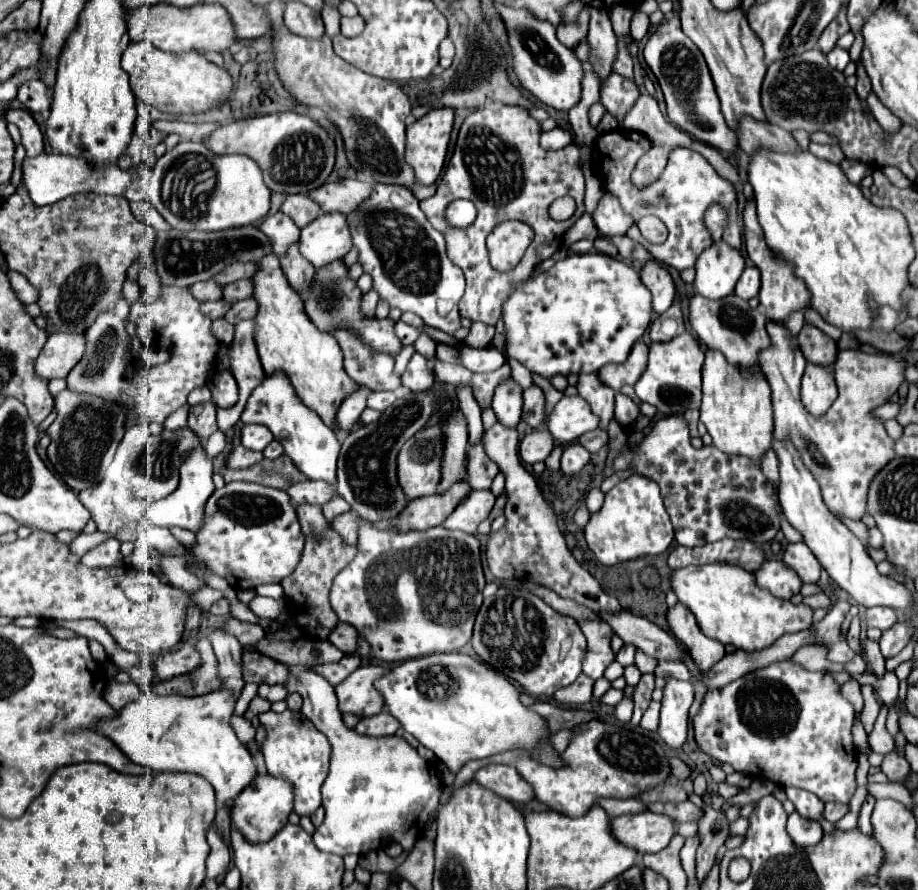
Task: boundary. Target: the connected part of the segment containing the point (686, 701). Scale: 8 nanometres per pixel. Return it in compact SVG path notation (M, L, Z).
M666 677L658 735L670 749L680 749L688 733L688 709L694 701L694 687L688 681Z

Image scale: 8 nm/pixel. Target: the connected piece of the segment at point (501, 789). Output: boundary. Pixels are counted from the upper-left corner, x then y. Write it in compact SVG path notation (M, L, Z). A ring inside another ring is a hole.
M486 765L482 767L474 779L494 791L496 795L512 801L512 803L530 803L536 795L534 795L534 789L530 787L528 781L524 781L524 777L516 771L516 767L510 767L510 765Z

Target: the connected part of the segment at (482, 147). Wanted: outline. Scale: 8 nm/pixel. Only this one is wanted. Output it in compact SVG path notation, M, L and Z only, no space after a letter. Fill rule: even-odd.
M502 105L500 109L476 109L472 111L458 133L454 153L444 169L438 189L432 197L420 201L420 209L426 219L436 227L448 247L448 257L456 263L466 277L466 293L460 299L460 315L472 321L484 321L496 325L502 303L510 297L512 285L524 283L530 273L546 259L550 259L562 245L562 237L568 227L584 213L584 175L580 169L580 149L570 143L560 151L546 151L540 147L540 121L536 121L528 109L518 105ZM570 195L576 201L576 213L566 221L554 221L548 215L548 207L554 199ZM456 199L470 199L478 215L466 229L456 229L446 221L446 207ZM506 219L518 219L534 229L534 239L528 245L522 261L516 269L500 273L490 265L486 237L496 223Z

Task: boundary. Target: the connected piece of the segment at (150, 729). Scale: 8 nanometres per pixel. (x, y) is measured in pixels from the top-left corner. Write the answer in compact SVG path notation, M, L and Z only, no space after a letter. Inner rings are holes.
M218 689L204 697L202 695L200 697L180 697L180 695L162 697L154 693L142 693L138 701L132 701L126 707L122 707L116 719L100 721L100 731L108 735L130 761L150 769L155 775L164 771L184 771L184 773L196 773L206 777L216 791L218 807L224 807L256 779L254 759L246 749L246 745L238 741L230 725L232 715L234 715L234 701L232 701L232 693L228 693L226 689Z

